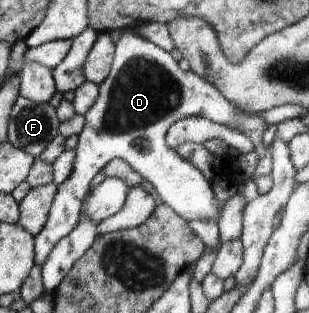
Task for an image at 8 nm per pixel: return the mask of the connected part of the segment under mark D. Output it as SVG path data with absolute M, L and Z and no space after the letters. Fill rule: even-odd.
M127 28L115 45L109 75L98 85L98 98L84 115L86 122L78 134L71 175L58 185L46 224L34 236L35 262L40 267L53 246L79 223L80 209L94 175L111 160L121 160L130 165L155 187L163 204L184 220L213 218L218 223L222 209L213 198L210 181L193 163L179 158L167 147L167 130L179 120L196 116L238 130L253 142L258 158L268 150L261 143L267 127L263 120L234 107L212 83L194 71L181 70L169 52Z

